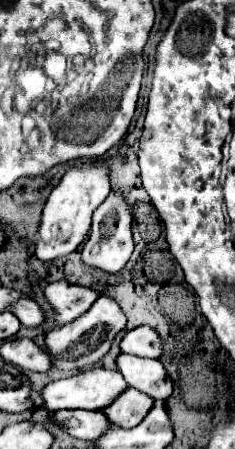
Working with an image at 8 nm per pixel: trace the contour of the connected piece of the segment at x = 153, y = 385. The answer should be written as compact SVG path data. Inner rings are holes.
M119 353L115 363L129 387L139 389L141 393L151 395L153 399L161 399L161 401L173 393L171 377L161 361Z

